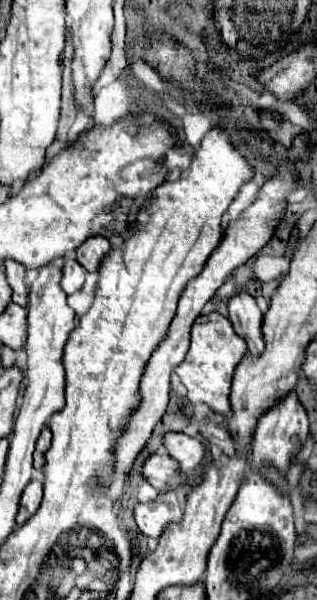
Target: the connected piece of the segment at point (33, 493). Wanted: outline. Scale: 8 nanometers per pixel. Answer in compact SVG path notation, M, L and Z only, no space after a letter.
M31 479L31 483L25 487L21 501L19 501L19 513L17 513L17 525L21 527L41 505L43 499L43 481Z

